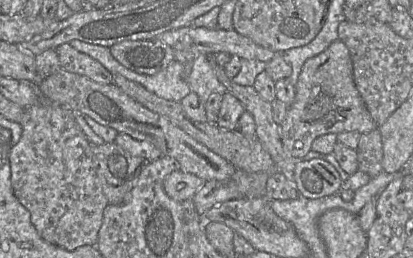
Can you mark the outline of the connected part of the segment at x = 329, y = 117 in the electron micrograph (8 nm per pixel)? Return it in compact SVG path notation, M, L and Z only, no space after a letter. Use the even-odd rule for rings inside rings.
M340 39L335 40L320 54L306 60L295 86L294 101L288 107L286 117L279 128L285 151L296 159L303 158L311 150L313 141L321 135L350 131L364 134L378 128L357 90L351 55Z

